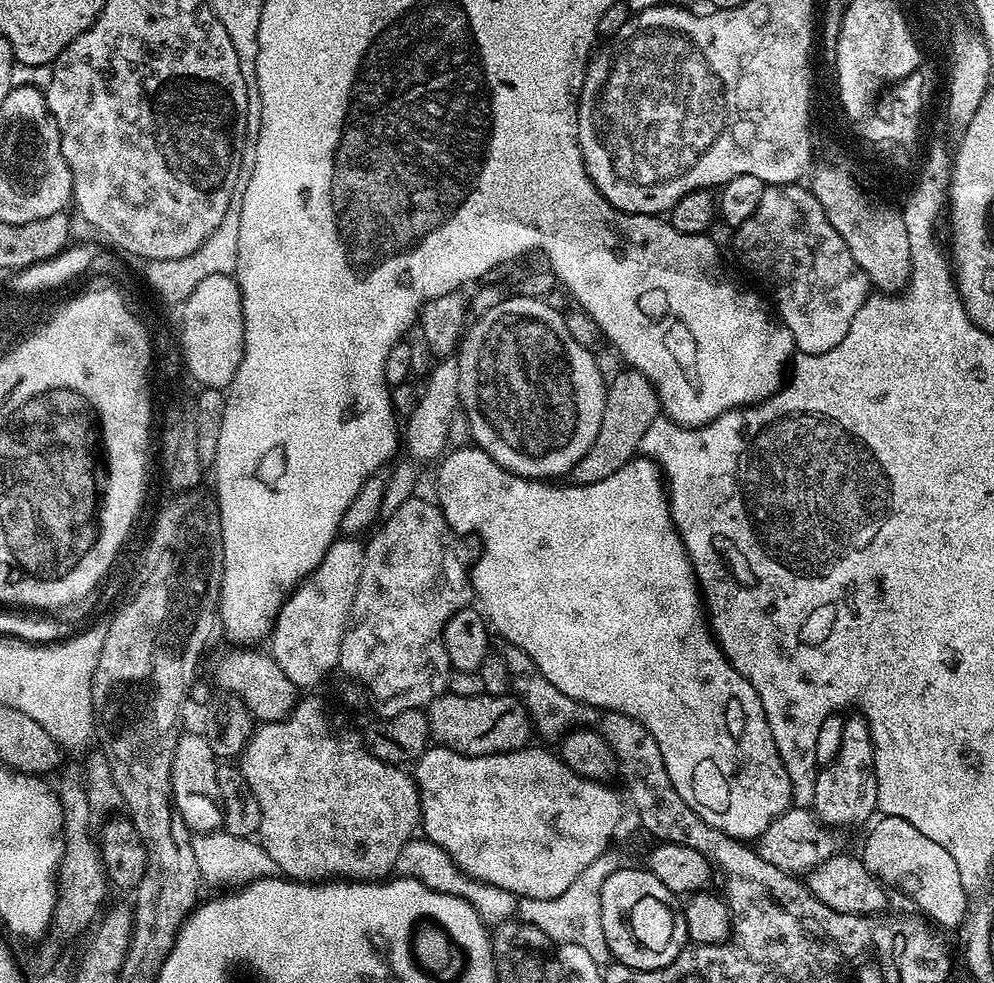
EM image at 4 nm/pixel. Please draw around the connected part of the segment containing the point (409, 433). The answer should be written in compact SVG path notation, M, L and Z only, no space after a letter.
M454 356L437 361L425 379L427 382L424 388L422 386L422 393L417 397L414 413L406 418L407 426L402 430L404 448L407 448L409 458L420 464L427 460L439 461L445 455L454 412L459 409L461 374L458 366L459 359Z

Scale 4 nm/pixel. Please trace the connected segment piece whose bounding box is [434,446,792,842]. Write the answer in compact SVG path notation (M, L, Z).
M456 448L447 453L439 461L440 469L436 472L435 503L444 512L445 520L459 534L477 532L484 543L484 549L475 557L471 565L472 590L487 623L500 636L508 639L507 643L514 648L526 650L530 658L534 658L536 669L554 685L563 696L578 700L581 704L592 704L598 710L621 712L634 718L658 742L662 750L662 758L666 762L666 774L670 774L670 782L674 782L674 790L682 794L682 798L690 807L695 808L698 815L710 826L722 830L735 840L755 841L764 835L764 831L775 819L783 815L792 804L792 783L790 774L786 774L786 766L780 757L780 746L774 742L774 734L770 734L770 726L766 722L766 714L762 710L762 702L734 670L734 666L724 657L720 645L716 643L708 623L706 609L702 603L700 585L696 583L696 572L684 549L682 538L676 532L672 521L672 511L668 509L668 493L662 473L655 460L633 458L624 464L616 473L593 485L569 483L563 488L560 482L543 480L527 480L525 476L515 476L507 472L490 454L481 448Z

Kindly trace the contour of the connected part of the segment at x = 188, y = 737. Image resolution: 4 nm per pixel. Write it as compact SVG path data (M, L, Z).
M185 731L176 743L174 762L172 763L172 801L176 803L176 811L184 820L188 831L215 832L224 824L224 809L218 799L220 787L216 781L218 758L210 746L210 742L199 731Z

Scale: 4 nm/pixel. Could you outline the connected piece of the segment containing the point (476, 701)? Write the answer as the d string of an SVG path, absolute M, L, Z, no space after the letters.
M445 692L427 705L426 715L428 717L428 730L431 739L439 747L449 748L463 756L497 756L499 752L516 752L519 748L529 747L533 739L534 729L532 719L528 717L528 711L522 706L522 702L511 694L505 696L459 696L453 692Z

